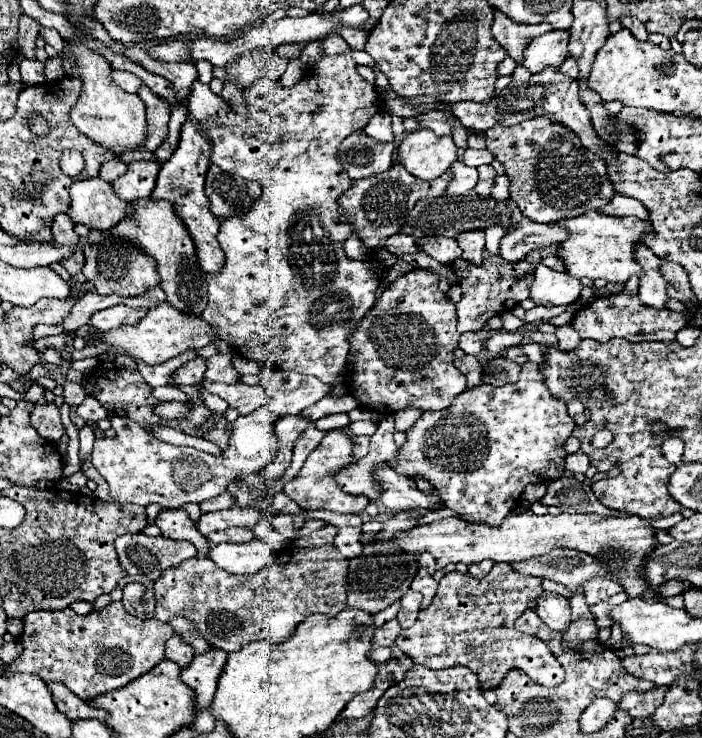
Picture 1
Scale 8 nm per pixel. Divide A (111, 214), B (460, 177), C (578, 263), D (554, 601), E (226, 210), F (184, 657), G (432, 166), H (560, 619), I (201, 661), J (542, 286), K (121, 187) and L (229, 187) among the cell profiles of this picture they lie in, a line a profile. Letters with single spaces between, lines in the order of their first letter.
A
B
C
D H
E L
F
G
I
J
K

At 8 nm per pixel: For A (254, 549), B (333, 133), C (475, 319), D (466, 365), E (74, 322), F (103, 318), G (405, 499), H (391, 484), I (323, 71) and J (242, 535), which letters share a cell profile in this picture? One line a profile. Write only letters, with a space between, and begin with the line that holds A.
A
B I
C
D
E
F
G H
J

